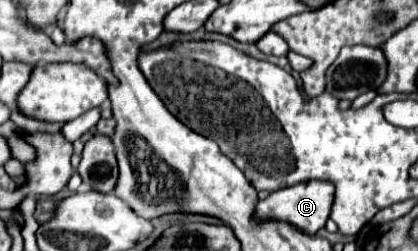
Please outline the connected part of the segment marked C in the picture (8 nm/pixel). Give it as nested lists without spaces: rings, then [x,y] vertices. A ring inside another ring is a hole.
[[[322,181],[300,183],[300,185],[294,185],[294,187],[274,191],[266,199],[258,201],[258,205],[254,209],[254,217],[256,217],[256,221],[284,221],[284,223],[294,225],[302,233],[314,235],[318,229],[322,229],[326,225],[332,199],[334,199],[332,183],[322,183]]]

